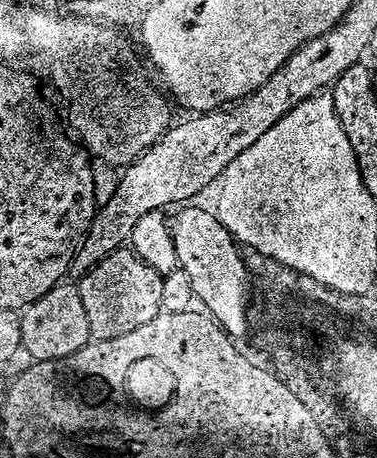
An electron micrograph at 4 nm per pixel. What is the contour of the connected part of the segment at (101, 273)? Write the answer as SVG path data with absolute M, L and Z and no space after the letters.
M130 247L114 249L77 281L81 291L81 304L89 319L89 331L96 341L117 339L117 335L129 335L137 327L145 327L163 309L161 299L163 274L158 273L145 259L141 259Z

